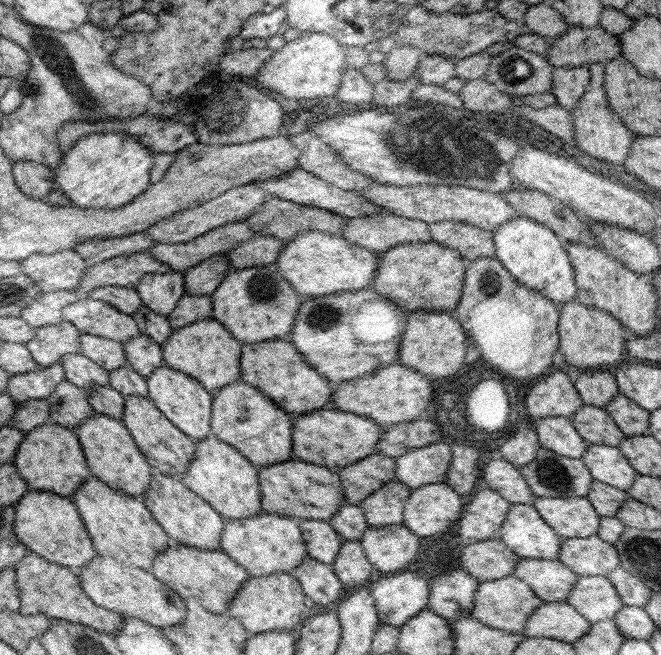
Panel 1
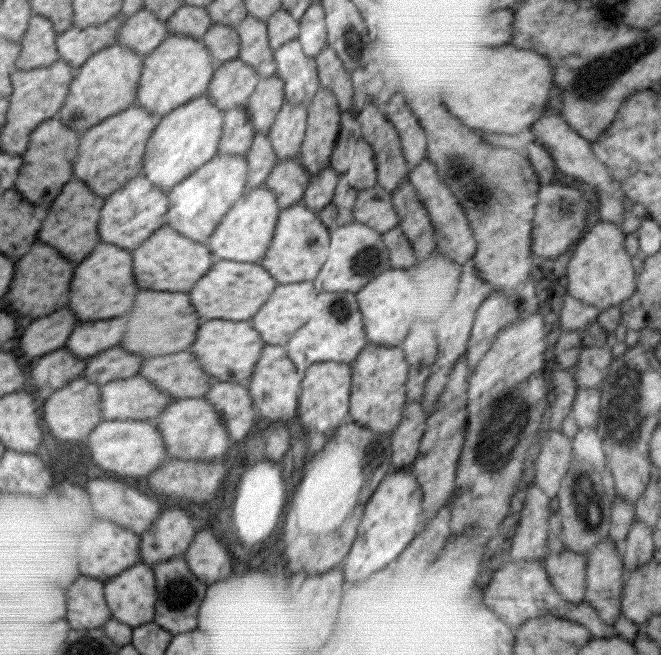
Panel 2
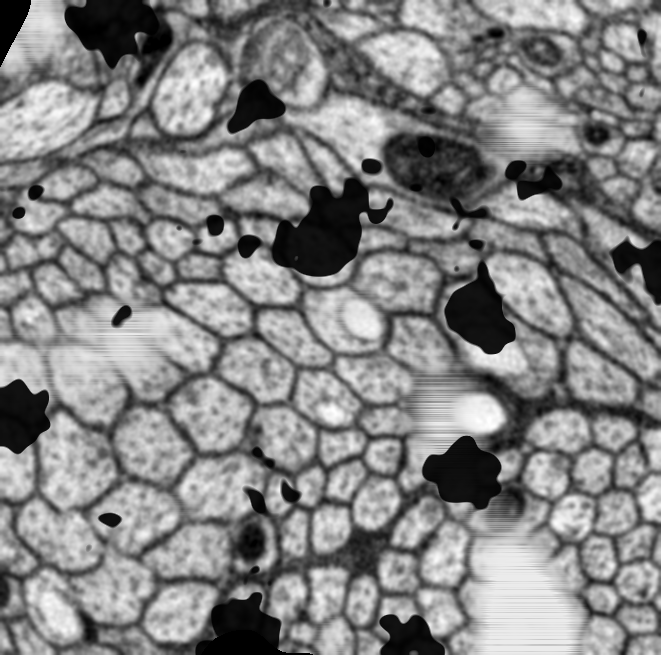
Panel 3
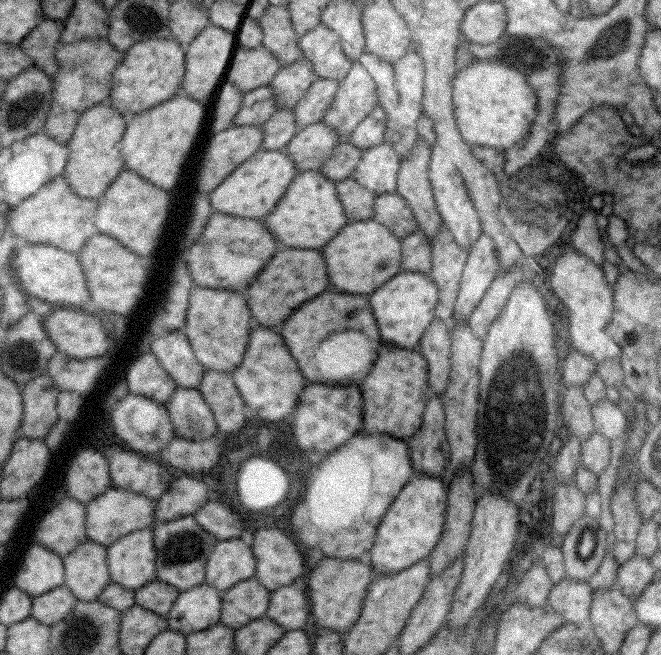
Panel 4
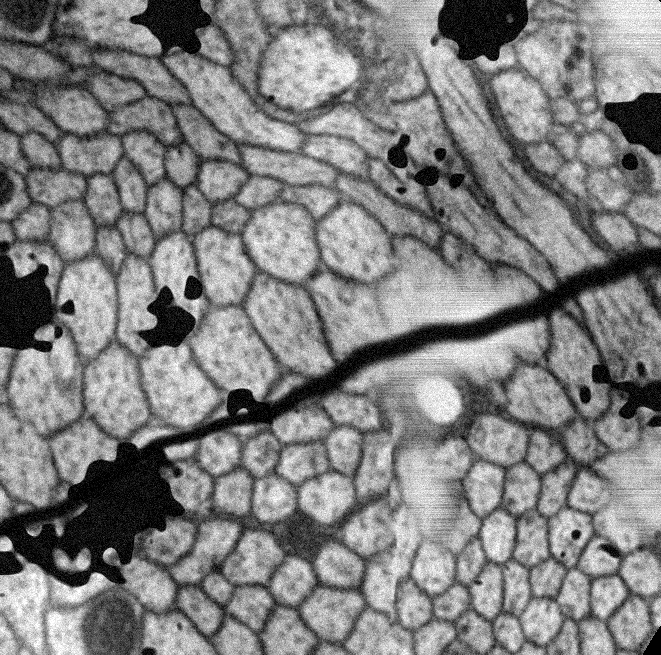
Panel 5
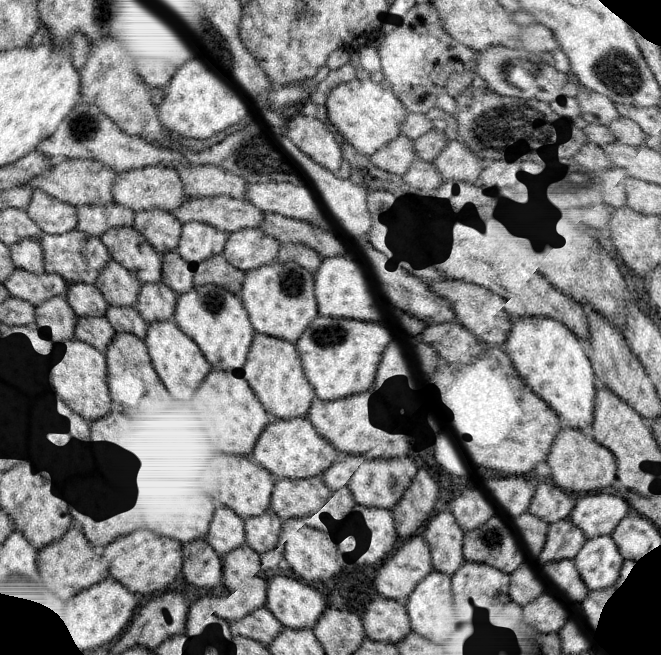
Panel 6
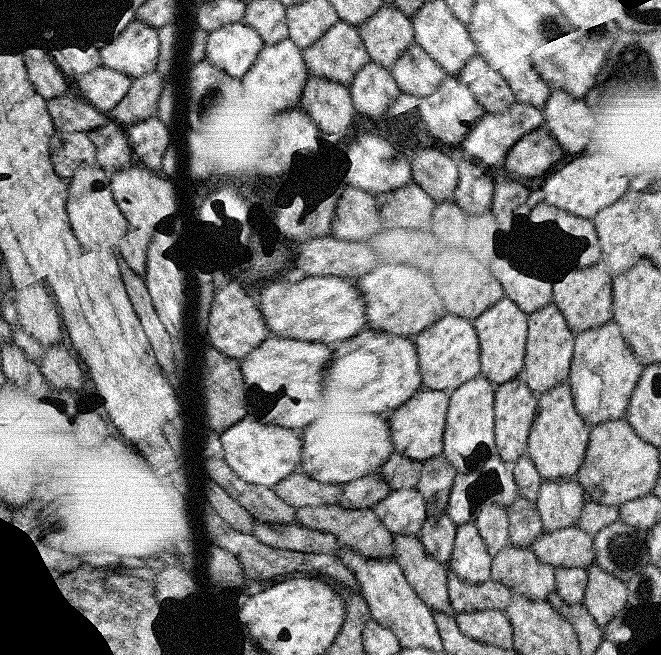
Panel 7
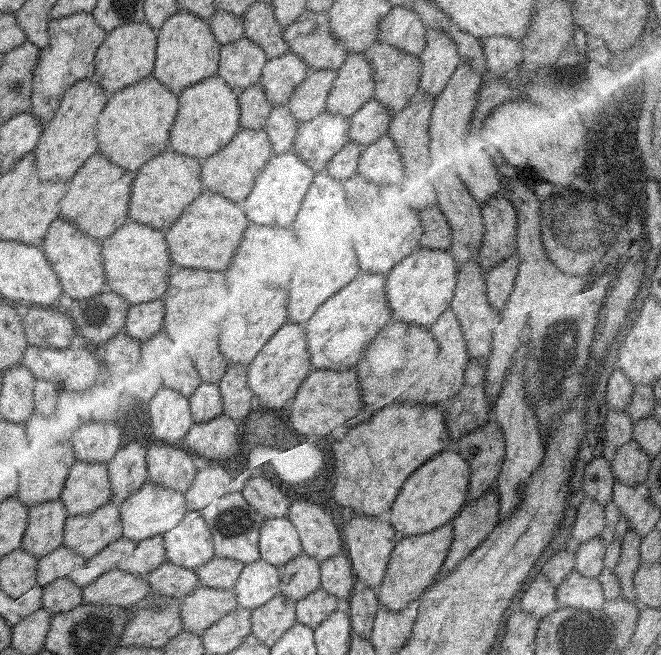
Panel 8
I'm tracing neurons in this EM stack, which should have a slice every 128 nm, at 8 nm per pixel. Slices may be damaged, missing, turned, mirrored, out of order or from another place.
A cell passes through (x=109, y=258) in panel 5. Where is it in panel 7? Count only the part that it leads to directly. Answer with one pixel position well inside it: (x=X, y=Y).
(x=526, y=476)

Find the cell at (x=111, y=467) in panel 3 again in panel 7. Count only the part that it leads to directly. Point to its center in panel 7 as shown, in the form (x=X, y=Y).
(x=602, y=372)

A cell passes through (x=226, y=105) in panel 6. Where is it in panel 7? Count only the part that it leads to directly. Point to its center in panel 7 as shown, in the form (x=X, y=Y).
(x=295, y=621)

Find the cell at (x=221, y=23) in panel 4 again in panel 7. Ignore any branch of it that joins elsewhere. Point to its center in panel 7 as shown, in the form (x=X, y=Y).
(x=644, y=512)

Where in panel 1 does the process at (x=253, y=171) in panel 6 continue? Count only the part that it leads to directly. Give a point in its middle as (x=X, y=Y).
(x=21, y=226)

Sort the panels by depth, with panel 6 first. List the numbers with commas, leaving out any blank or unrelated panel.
6, 2, 1, 4, 3, 8, 5, 7

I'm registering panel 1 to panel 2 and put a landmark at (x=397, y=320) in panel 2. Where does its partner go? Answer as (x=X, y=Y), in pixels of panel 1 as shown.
(x=355, y=266)

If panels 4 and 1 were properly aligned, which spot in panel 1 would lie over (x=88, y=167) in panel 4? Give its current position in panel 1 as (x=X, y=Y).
(x=145, y=594)

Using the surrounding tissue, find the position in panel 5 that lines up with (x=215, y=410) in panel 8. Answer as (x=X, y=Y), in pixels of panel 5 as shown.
(x=353, y=452)

